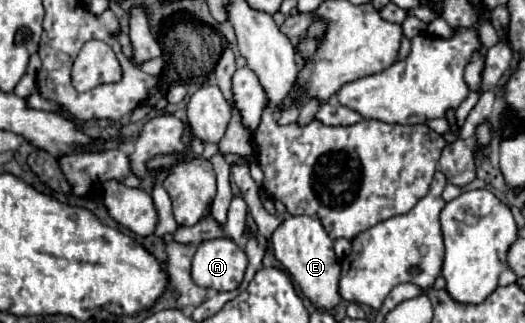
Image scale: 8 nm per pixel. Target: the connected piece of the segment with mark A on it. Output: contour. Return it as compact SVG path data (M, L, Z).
M231 238L201 242L193 256L193 282L217 292L235 290L245 274L247 256Z

